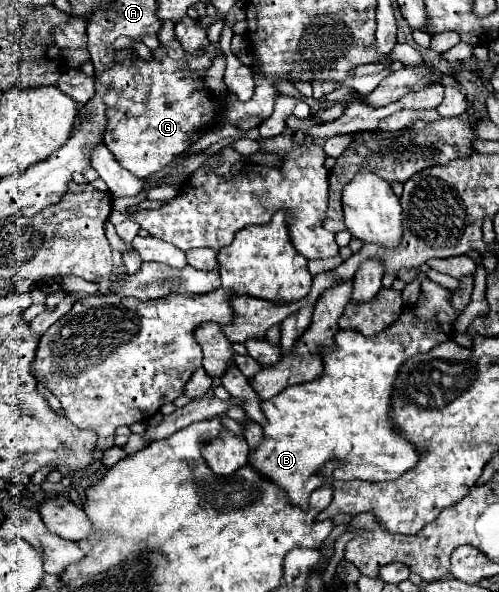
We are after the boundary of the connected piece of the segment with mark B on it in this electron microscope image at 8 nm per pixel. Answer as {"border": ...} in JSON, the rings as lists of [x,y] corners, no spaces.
{"border":[[[421,282],[421,298],[419,298],[419,314],[415,308],[405,308],[401,316],[383,332],[375,336],[363,336],[357,330],[339,330],[335,338],[335,346],[323,350],[323,354],[331,354],[331,358],[323,356],[325,372],[321,378],[299,384],[299,386],[287,386],[279,396],[273,396],[271,400],[265,400],[261,404],[261,410],[267,416],[267,424],[263,426],[265,440],[263,444],[249,454],[249,464],[263,472],[263,476],[275,480],[281,488],[287,490],[289,500],[293,504],[299,504],[303,508],[303,500],[309,500],[309,494],[319,488],[325,478],[317,476],[319,468],[327,460],[343,460],[345,466],[333,472],[333,480],[367,480],[367,482],[383,482],[383,480],[395,480],[403,476],[407,470],[415,468],[419,458],[423,456],[421,450],[411,446],[411,442],[405,442],[391,420],[391,386],[395,384],[395,378],[399,374],[399,366],[407,362],[407,358],[413,358],[415,354],[423,354],[431,350],[435,344],[441,344],[451,338],[453,326],[459,318],[459,310],[451,304],[451,290],[431,282]]]}

